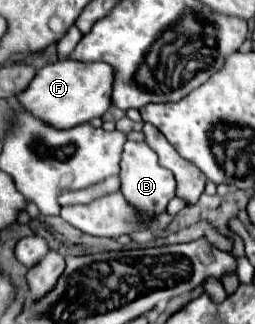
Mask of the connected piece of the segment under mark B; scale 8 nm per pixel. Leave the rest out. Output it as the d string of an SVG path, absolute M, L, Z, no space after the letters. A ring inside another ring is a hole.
M125 142L119 180L121 192L127 198L127 202L135 206L135 210L147 210L147 214L159 214L159 210L165 210L169 200L175 196L175 178L169 170L157 164L155 152L145 142Z

